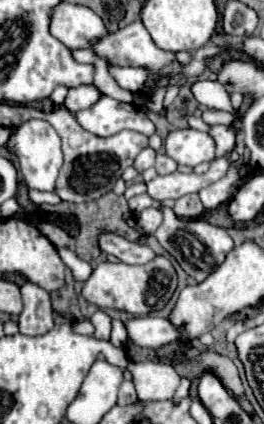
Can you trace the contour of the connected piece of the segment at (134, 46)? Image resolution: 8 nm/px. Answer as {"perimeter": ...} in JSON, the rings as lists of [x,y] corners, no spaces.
{"perimeter":[[[133,21],[121,31],[107,35],[105,39],[93,45],[95,53],[113,65],[133,65],[149,67],[151,73],[157,73],[163,65],[175,59],[175,53],[159,49],[141,21]]]}

